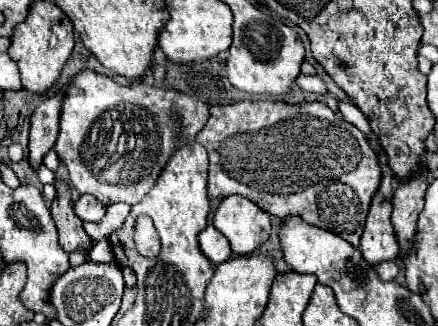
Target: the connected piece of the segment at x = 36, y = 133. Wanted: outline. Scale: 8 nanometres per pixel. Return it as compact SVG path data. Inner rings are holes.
M55 95L37 105L37 109L31 115L29 165L33 171L39 171L45 153L55 145L59 133L59 113L61 113L61 95Z

